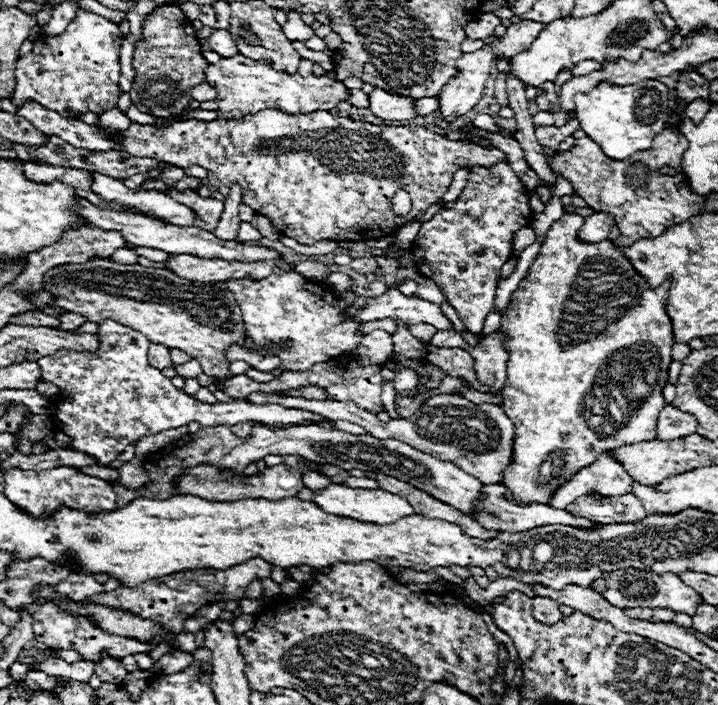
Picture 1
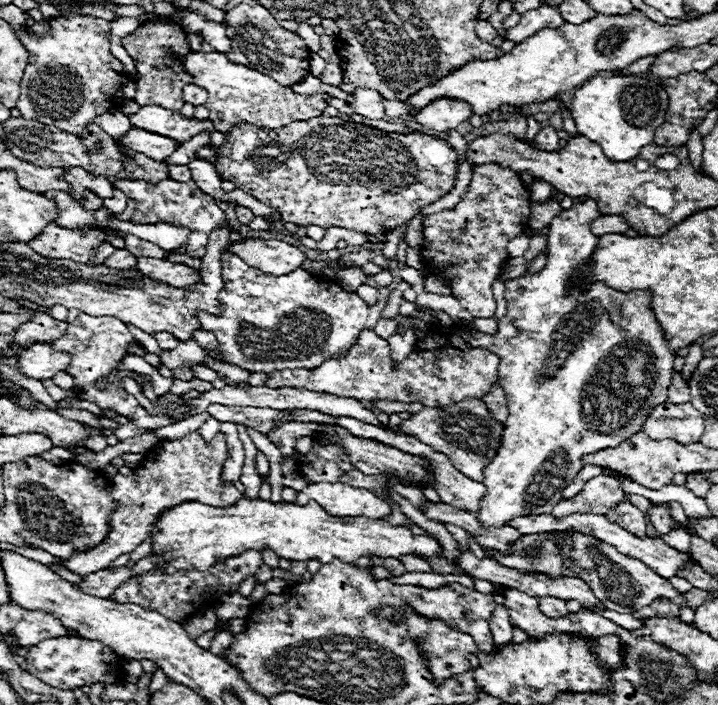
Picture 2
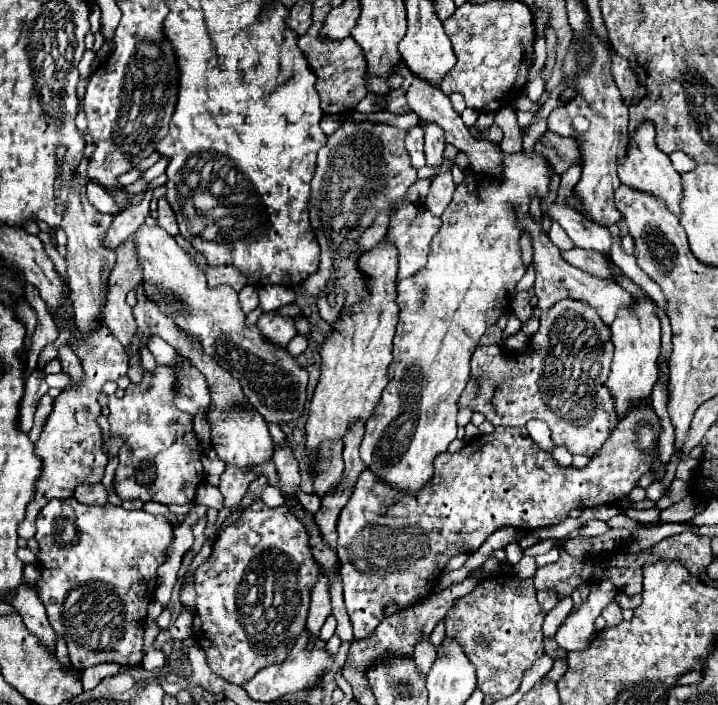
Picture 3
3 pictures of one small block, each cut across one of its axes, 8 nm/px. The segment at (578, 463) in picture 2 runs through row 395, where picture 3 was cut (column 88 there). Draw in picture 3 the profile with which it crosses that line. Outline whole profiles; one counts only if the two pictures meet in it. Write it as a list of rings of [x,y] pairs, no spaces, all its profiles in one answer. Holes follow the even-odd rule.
[[[64,498],[64,500],[52,500],[48,502],[38,518],[36,518],[36,542],[40,546],[38,552],[38,568],[40,568],[40,580],[36,584],[36,592],[40,596],[40,600],[44,602],[46,614],[48,614],[48,622],[54,628],[56,636],[64,638],[68,644],[68,652],[70,652],[70,662],[76,670],[86,670],[90,666],[96,664],[104,664],[104,662],[118,662],[118,664],[138,664],[142,662],[142,638],[144,638],[144,620],[146,620],[146,608],[152,600],[154,594],[154,586],[156,586],[156,570],[162,562],[166,562],[166,550],[174,540],[174,526],[164,518],[164,516],[154,516],[148,514],[144,510],[124,510],[122,506],[114,506],[114,504],[104,504],[104,506],[86,506],[80,504],[76,498]]]

